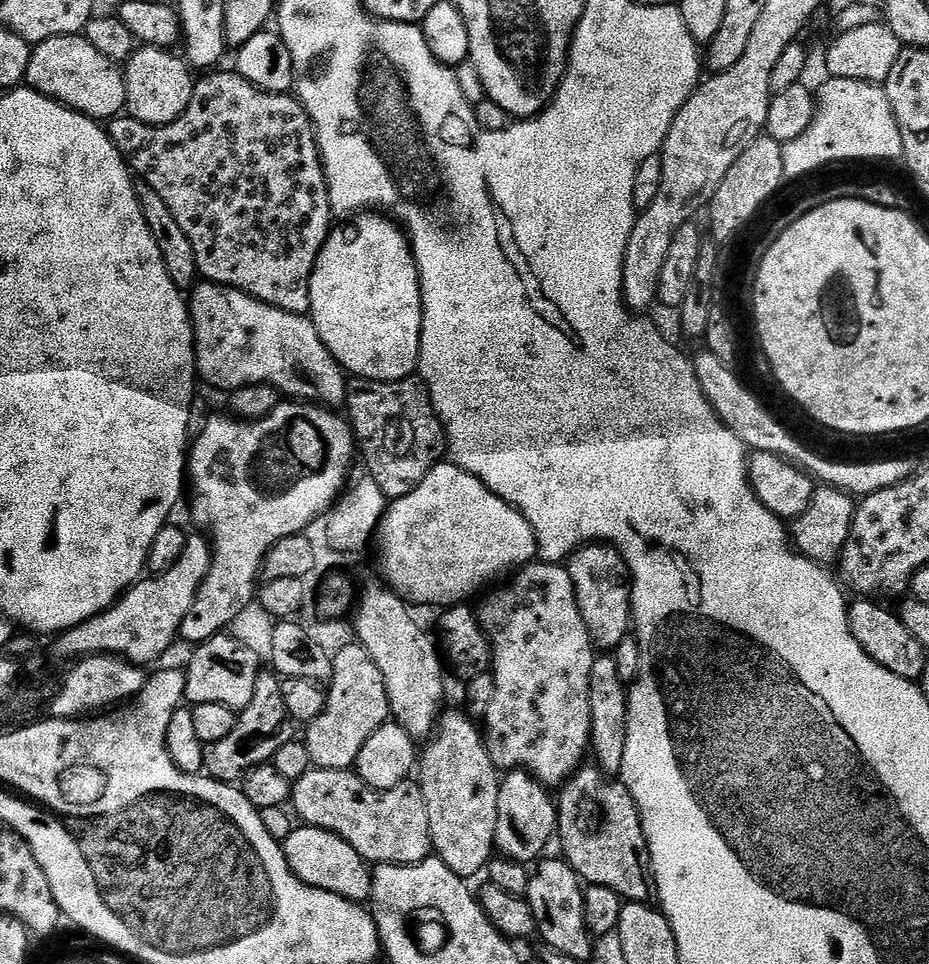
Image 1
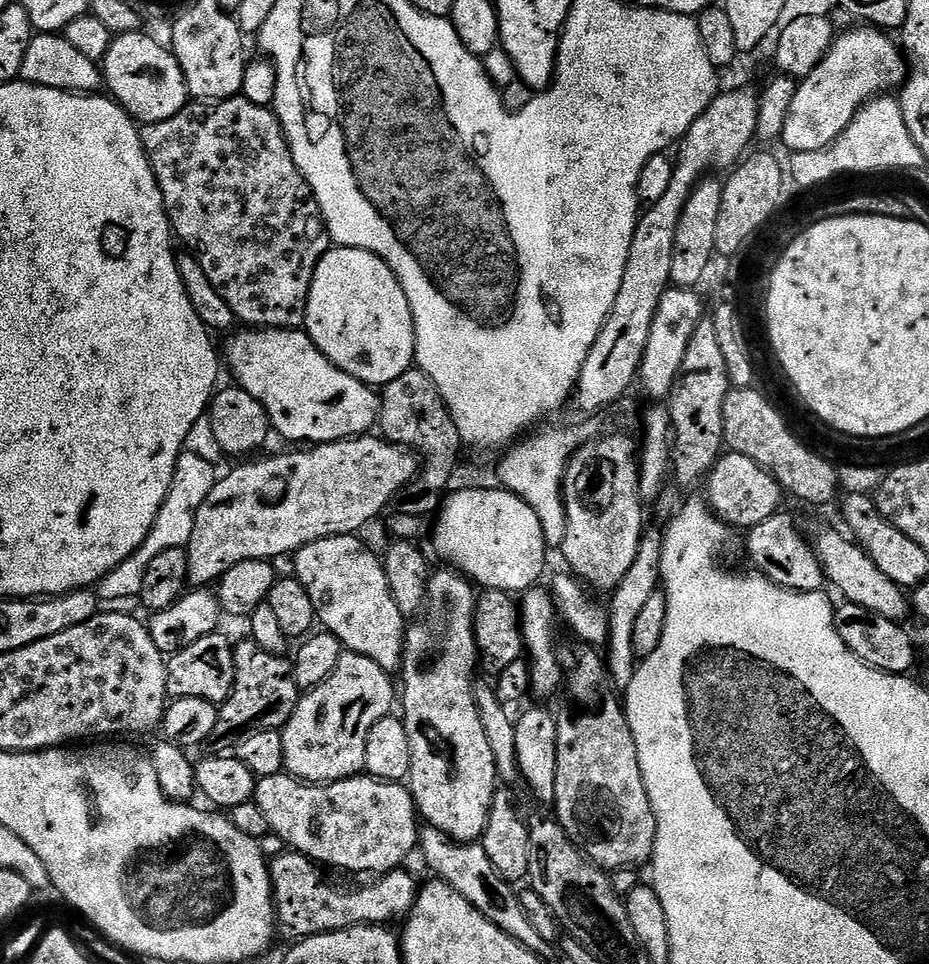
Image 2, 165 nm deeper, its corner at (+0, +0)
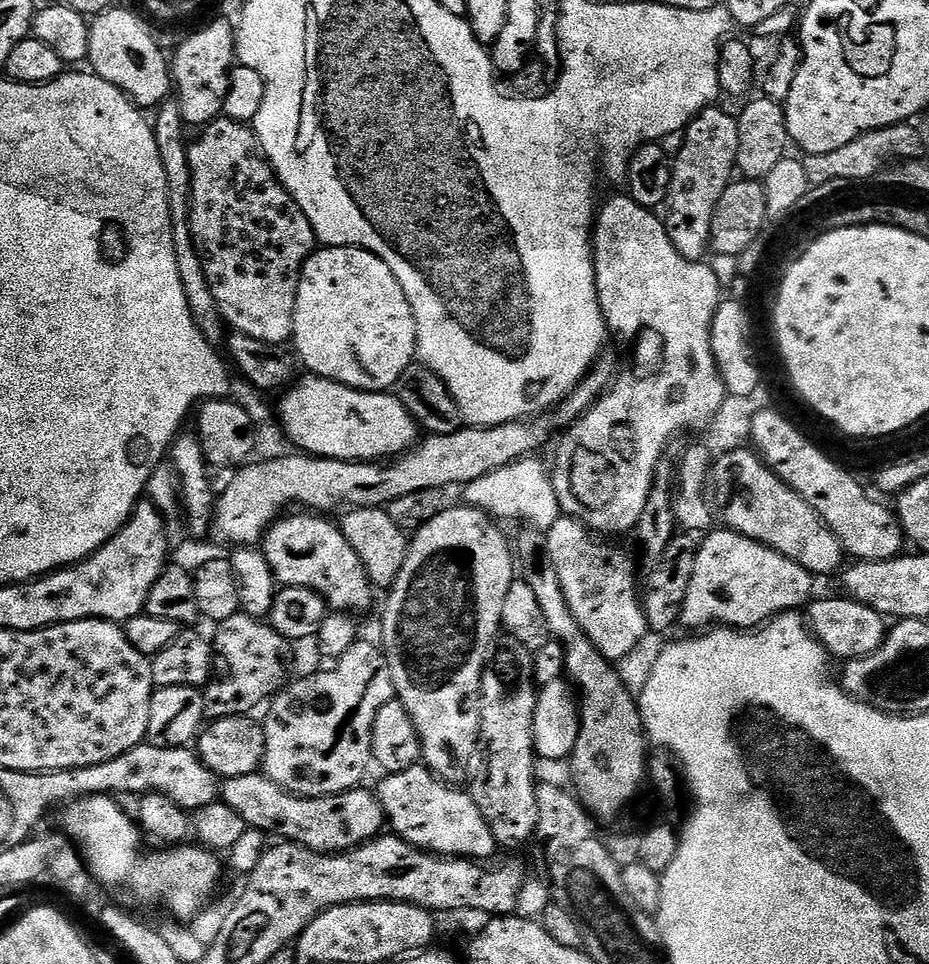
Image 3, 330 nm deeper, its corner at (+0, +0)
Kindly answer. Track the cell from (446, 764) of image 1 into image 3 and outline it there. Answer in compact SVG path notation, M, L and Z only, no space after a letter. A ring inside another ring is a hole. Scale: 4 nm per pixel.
M449 506L444 509L442 514L438 514L438 518L434 518L430 522L426 522L426 526L417 528L411 537L408 545L408 553L406 554L406 562L402 566L402 570L398 574L398 578L393 582L390 591L387 593L388 605L384 608L384 644L382 643L382 651L384 657L388 659L390 666L390 674L392 675L392 691L395 699L399 700L402 706L406 706L406 710L410 714L410 718L414 722L414 730L418 730L418 738L420 739L420 754L422 763L440 780L445 780L447 784L453 786L463 785L464 779L468 776L468 771L473 771L474 761L478 756L478 745L480 742L480 683L484 677L484 670L490 663L490 657L493 655L494 647L492 643L496 640L496 635L501 635L502 625L502 604L506 602L506 594L510 590L512 581L517 579L518 564L514 559L514 548L504 537L504 532L499 528L501 525L497 523L488 513L470 508L467 506Z

